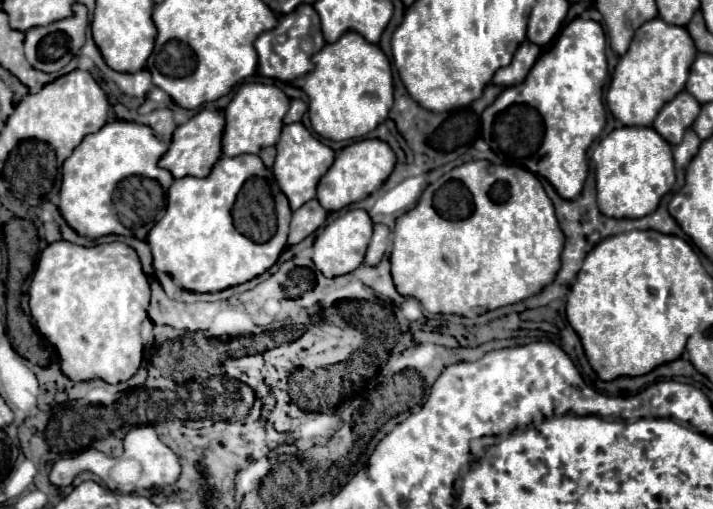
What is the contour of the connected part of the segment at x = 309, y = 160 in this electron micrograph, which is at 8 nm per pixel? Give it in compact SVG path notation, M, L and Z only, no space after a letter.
M291 123L283 127L281 139L275 145L276 157L275 165L273 165L273 175L277 179L279 189L287 195L291 209L299 209L303 203L311 201L315 197L315 187L319 183L319 179L327 173L327 169L333 165L335 153L331 147L327 147L325 143L321 143L319 139L315 139L305 127L303 123Z

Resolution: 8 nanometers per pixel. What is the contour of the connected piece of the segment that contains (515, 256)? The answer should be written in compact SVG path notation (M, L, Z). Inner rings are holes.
M469 161L463 163L455 169L451 169L449 173L445 173L441 179L437 179L435 183L427 185L427 189L423 191L419 203L403 213L397 219L395 231L393 231L393 251L391 251L391 275L395 281L395 287L401 295L405 297L415 297L417 301L421 301L421 305L429 311L429 313L441 313L441 315L463 315L469 319L479 317L479 311L493 311L497 307L505 307L505 305L513 305L513 303L521 303L531 295L537 295L543 287L551 285L557 271L561 269L561 251L563 251L563 241L565 235L559 227L559 221L555 217L555 207L551 203L551 199L547 197L543 185L537 181L537 175L533 175L531 171L525 171L521 167L513 167L513 165L493 165L491 161Z

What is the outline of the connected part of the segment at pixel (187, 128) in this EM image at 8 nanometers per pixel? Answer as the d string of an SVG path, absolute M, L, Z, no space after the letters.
M201 109L197 115L193 115L187 123L179 125L173 133L173 143L165 157L161 157L159 165L175 179L193 175L193 177L207 177L215 165L215 161L221 157L221 137L223 137L223 127L225 127L225 117L221 111L209 111Z

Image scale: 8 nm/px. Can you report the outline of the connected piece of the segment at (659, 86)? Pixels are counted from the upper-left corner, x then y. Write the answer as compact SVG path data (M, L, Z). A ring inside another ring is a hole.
M655 17L637 29L629 51L619 57L607 91L607 105L615 119L623 125L651 127L659 109L685 89L689 67L695 61L697 49L685 27L669 25Z

